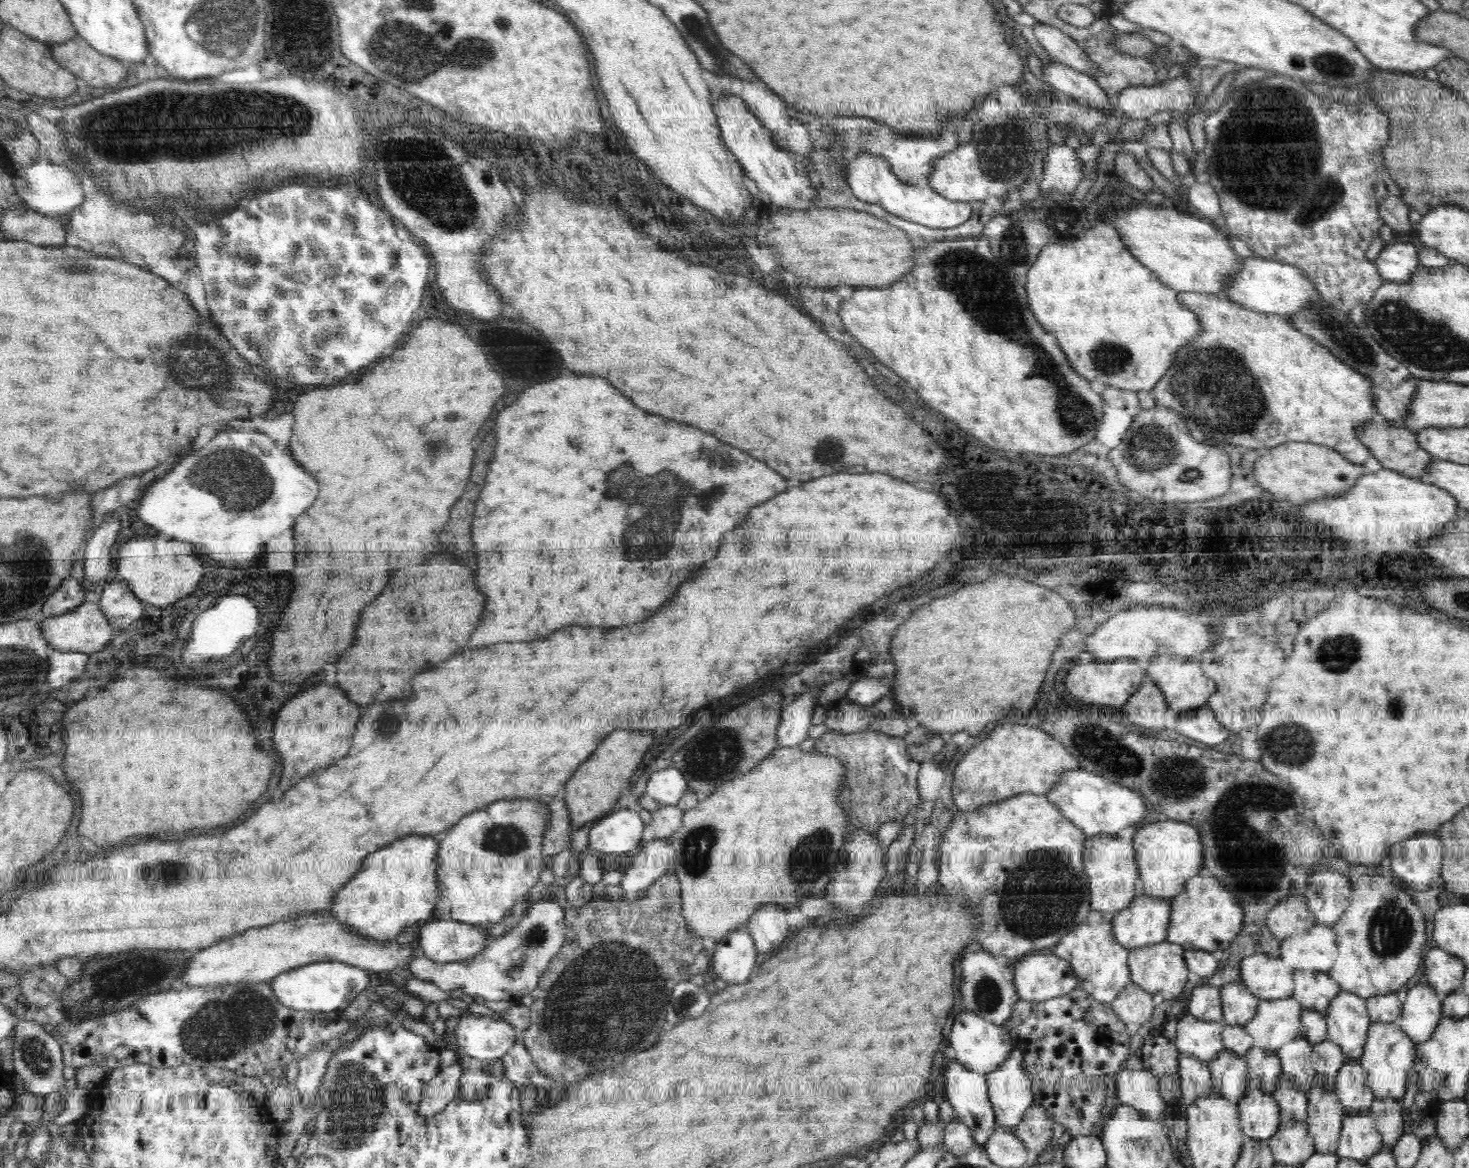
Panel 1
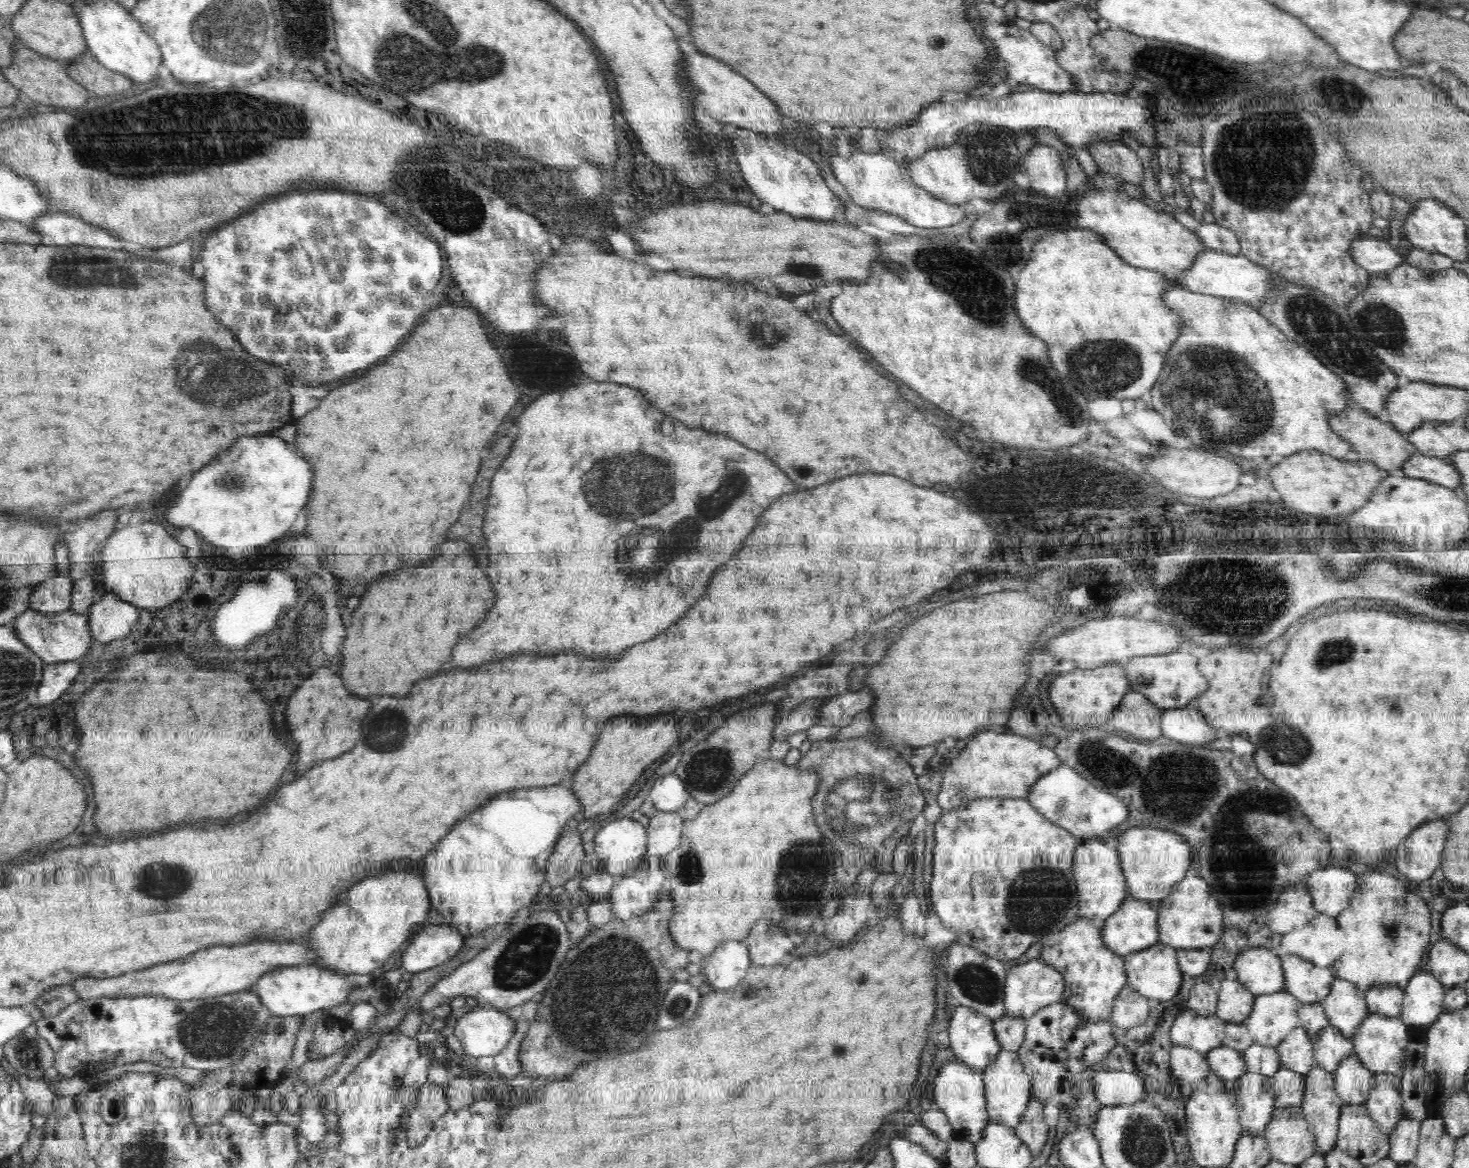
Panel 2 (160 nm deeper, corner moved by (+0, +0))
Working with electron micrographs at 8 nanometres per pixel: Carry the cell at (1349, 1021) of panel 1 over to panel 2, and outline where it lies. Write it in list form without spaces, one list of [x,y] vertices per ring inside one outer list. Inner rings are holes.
[[[1335,977],[1329,995],[1321,1002],[1328,1022],[1352,1040],[1355,1030],[1368,1015],[1365,992],[1354,983]]]

